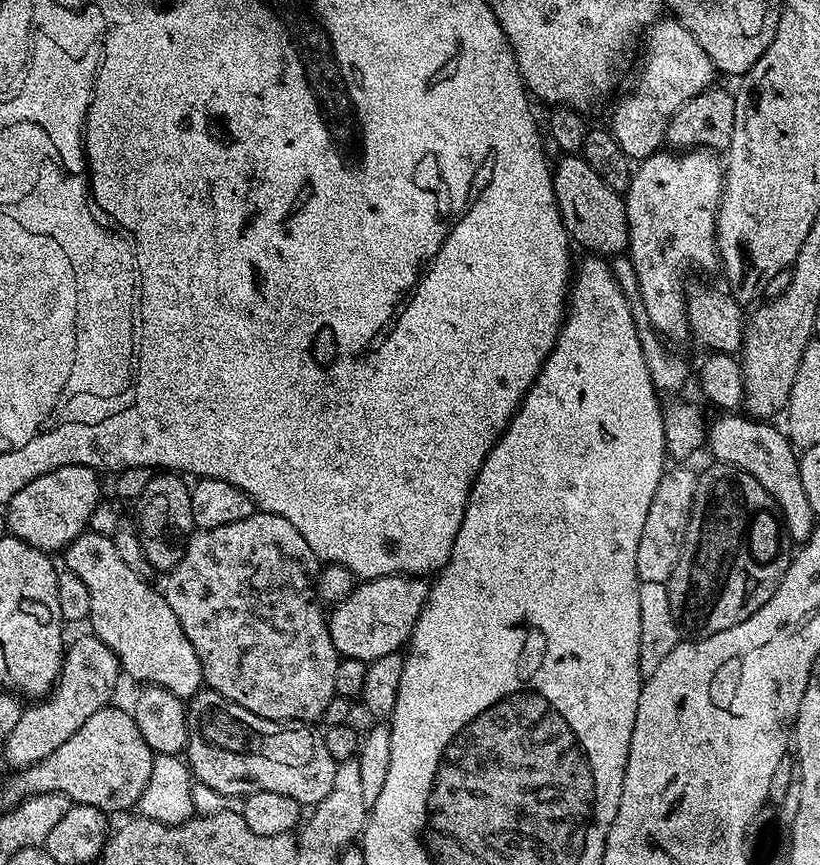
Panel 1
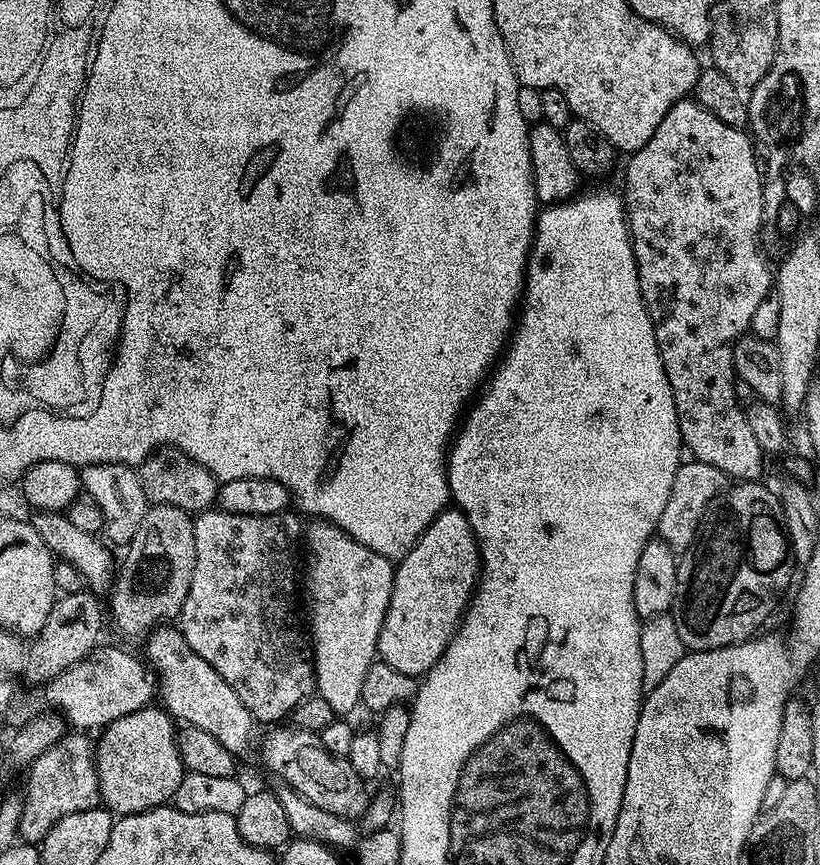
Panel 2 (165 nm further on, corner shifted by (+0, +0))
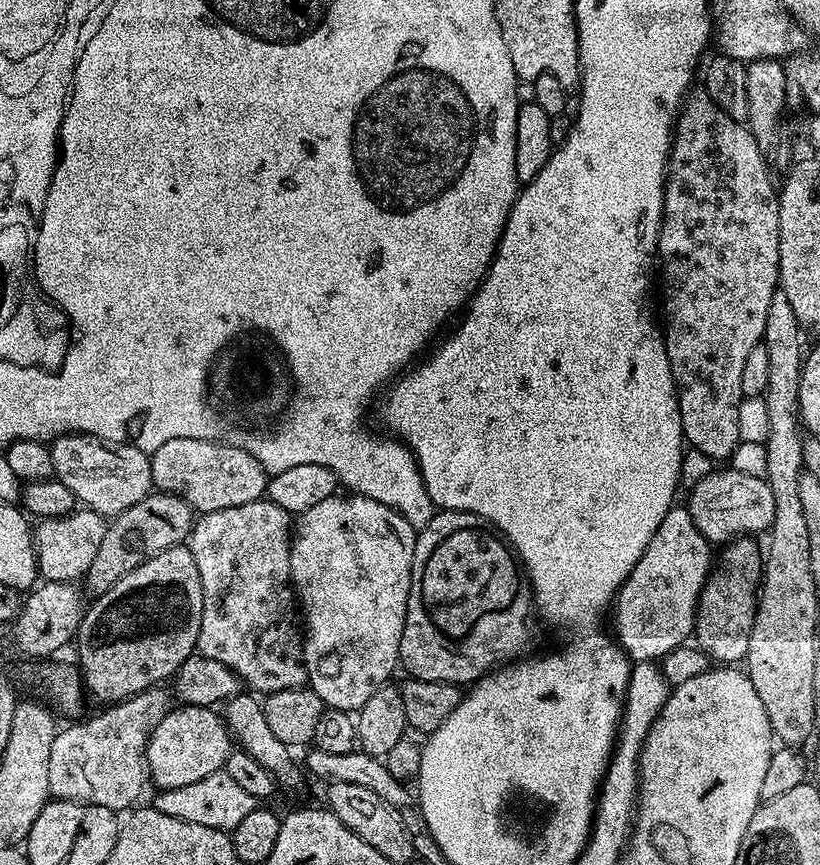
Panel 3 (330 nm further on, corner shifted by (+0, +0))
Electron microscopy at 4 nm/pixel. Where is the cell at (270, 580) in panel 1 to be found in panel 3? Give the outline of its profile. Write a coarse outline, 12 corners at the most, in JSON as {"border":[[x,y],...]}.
{"border":[[272,500],[192,525],[199,655],[253,693],[308,683]]}

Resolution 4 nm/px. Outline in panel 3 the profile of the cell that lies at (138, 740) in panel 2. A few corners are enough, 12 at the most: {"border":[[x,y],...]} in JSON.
{"border":[[176,706],[150,734],[157,789],[221,771],[234,741],[219,711]]}

